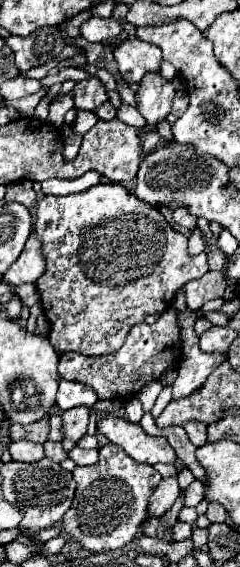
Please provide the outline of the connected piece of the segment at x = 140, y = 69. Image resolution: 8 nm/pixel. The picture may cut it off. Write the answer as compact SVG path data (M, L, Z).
M137 38L119 42L113 48L115 62L125 82L139 82L147 72L157 72L161 64L161 50L155 44L147 44Z

